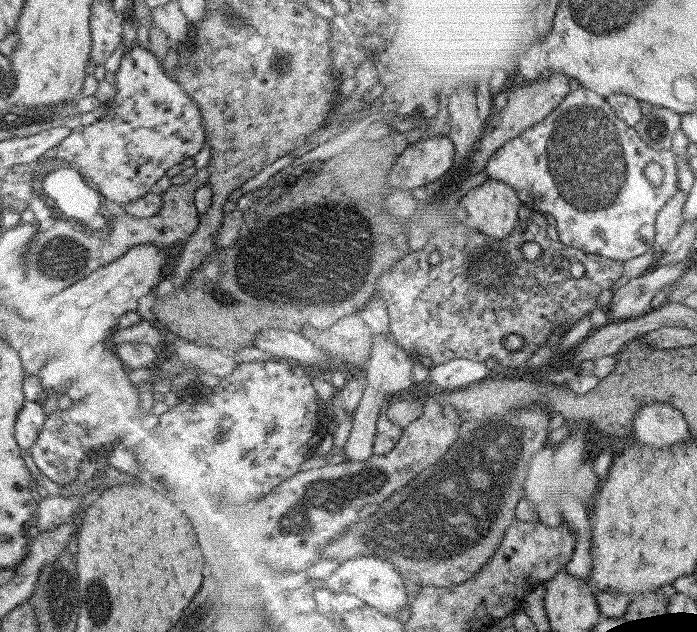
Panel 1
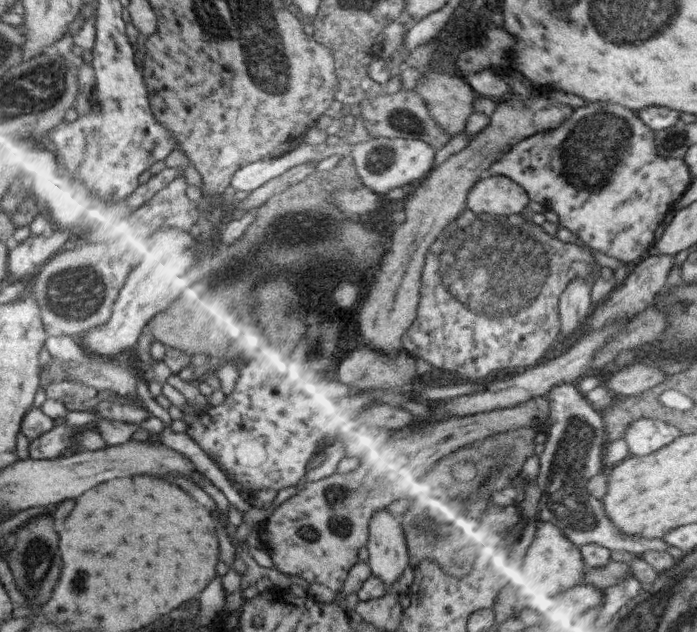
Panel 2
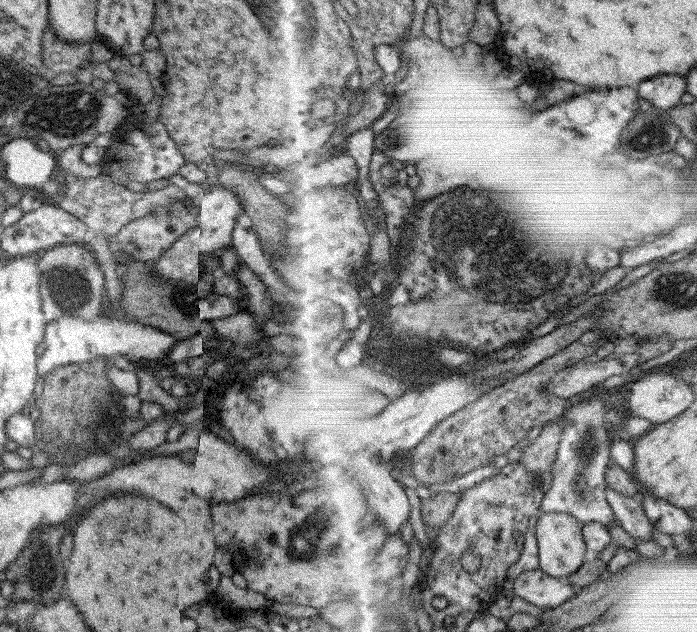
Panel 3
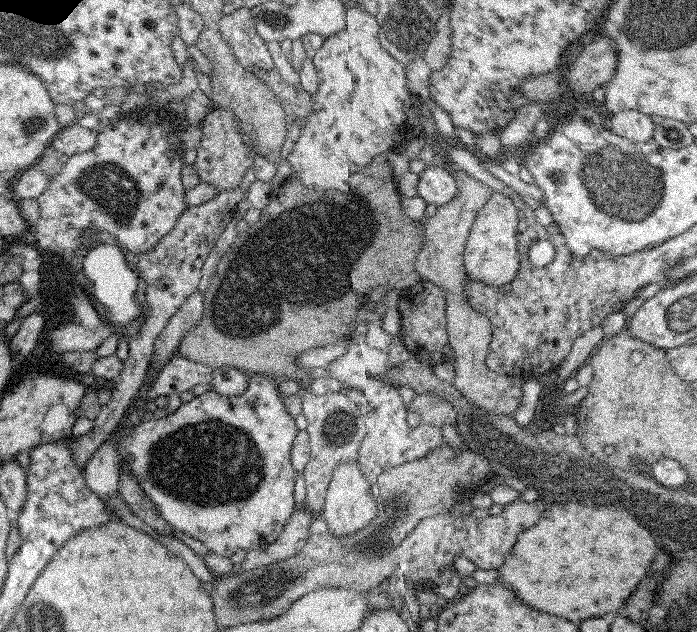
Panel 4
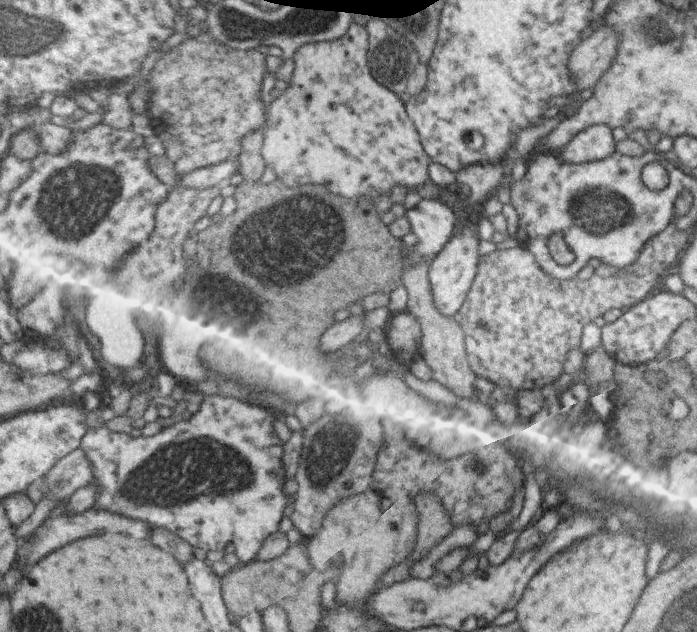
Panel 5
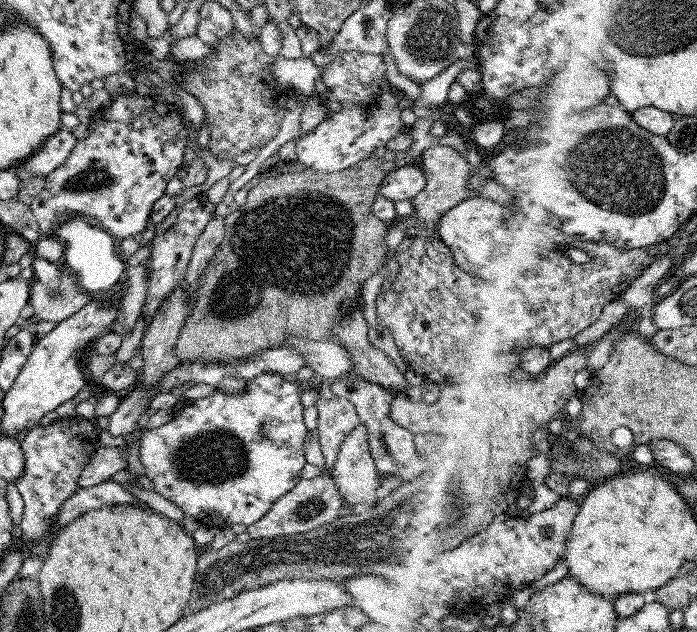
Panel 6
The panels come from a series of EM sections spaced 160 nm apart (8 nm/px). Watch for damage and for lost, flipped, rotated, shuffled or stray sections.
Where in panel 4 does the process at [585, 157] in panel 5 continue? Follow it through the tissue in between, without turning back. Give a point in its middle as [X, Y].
[637, 127]

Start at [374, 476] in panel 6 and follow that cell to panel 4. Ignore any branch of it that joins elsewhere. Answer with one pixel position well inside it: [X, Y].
[348, 504]

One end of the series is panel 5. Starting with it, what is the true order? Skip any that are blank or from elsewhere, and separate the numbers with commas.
5, 4, 6, 1, 2, 3

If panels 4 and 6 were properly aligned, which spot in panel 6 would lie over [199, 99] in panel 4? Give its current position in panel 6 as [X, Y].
[181, 103]

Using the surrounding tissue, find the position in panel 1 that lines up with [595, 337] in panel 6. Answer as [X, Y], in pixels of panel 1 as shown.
[601, 331]

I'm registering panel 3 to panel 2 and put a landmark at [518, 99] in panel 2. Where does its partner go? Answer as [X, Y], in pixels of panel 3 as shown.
[525, 87]

